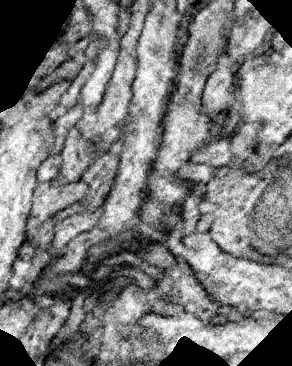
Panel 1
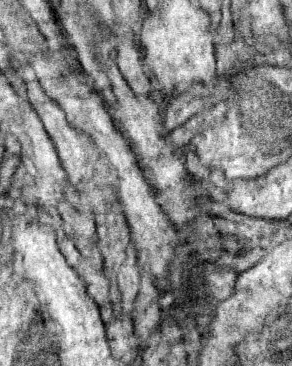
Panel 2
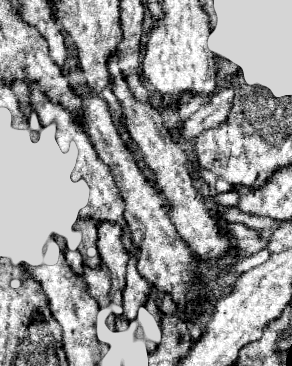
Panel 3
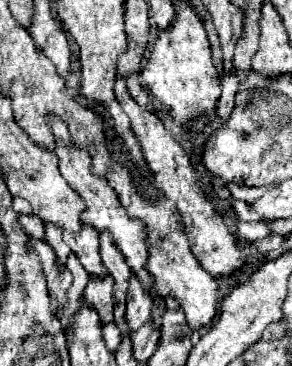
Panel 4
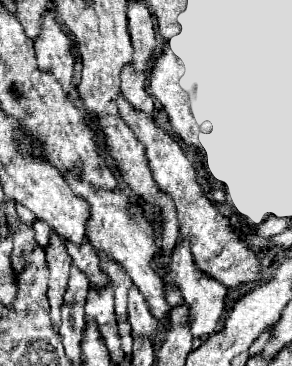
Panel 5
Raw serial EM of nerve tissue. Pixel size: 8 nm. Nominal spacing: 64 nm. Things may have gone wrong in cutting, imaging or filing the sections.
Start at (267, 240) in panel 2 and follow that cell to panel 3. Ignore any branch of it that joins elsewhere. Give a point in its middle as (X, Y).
(289, 234)

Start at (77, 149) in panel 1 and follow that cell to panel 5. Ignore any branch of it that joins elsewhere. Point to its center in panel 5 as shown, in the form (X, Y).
(84, 258)

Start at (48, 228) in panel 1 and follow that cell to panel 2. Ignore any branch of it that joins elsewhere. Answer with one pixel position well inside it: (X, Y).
(124, 345)

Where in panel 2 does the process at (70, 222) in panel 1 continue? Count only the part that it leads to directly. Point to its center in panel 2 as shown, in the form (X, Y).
(129, 278)

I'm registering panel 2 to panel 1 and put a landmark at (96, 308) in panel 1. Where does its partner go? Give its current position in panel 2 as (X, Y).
(197, 307)

